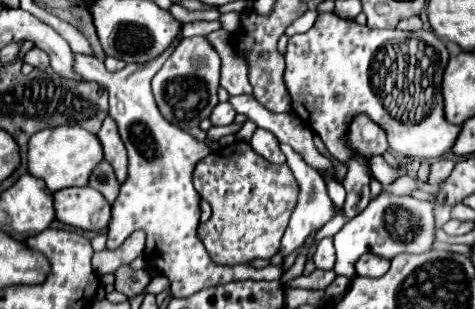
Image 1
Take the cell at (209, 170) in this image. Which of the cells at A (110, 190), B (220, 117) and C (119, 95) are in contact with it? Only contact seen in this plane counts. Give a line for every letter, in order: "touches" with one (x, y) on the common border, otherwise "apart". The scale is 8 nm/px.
A: apart
B: apart
C: touches (211, 257)

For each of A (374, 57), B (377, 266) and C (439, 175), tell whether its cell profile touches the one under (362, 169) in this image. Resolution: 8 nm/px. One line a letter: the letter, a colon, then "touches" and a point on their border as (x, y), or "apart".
A: touches (345, 145)
B: apart
C: apart

